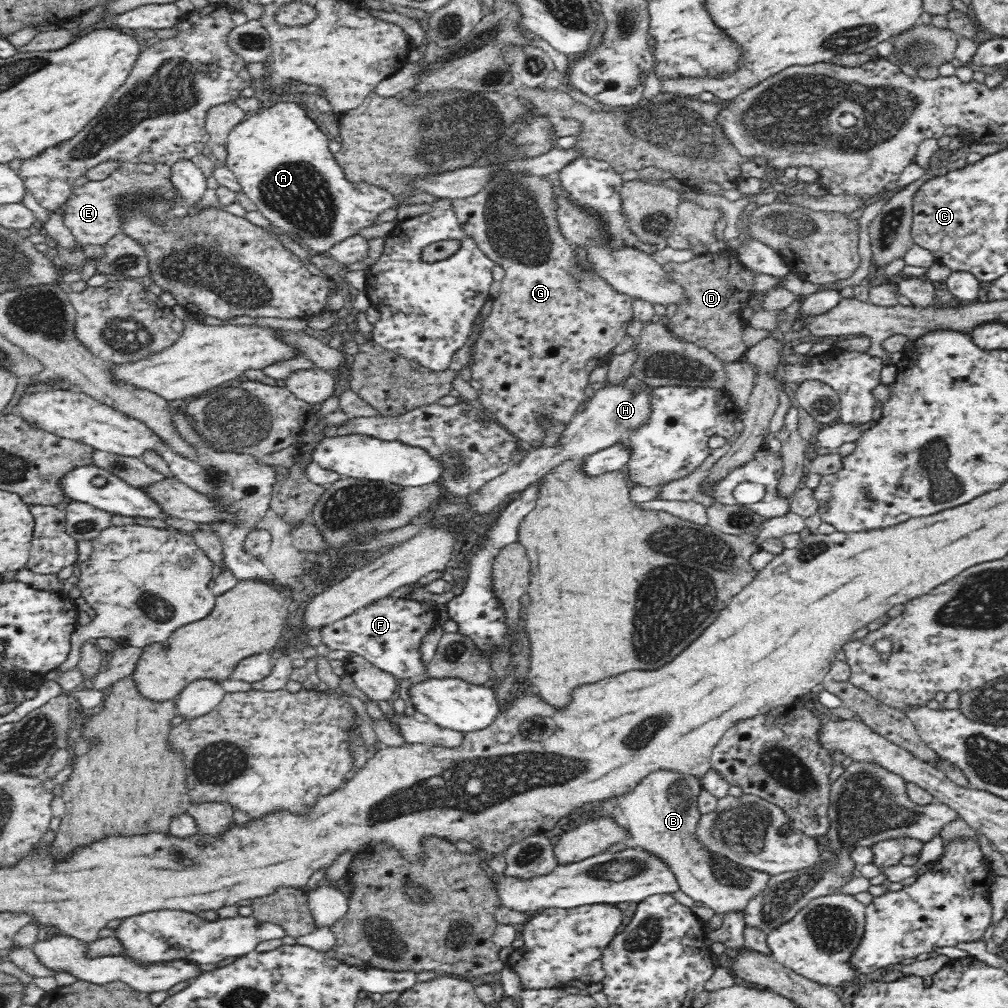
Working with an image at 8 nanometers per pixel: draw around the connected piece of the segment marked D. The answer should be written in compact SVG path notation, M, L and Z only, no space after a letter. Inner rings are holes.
M717 246L712 252L696 255L687 262L667 262L663 269L671 280L683 290L683 301L675 304L676 312L670 318L667 331L674 339L698 343L722 361L738 361L749 350L744 342L744 330L749 324L744 322L741 312L754 296L754 280L759 274L744 265L734 250L722 250Z

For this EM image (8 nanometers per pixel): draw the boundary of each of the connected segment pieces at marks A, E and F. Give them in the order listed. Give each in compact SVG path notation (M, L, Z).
M274 103L248 116L232 129L226 146L227 158L224 164L236 175L240 191L258 206L266 220L270 220L272 229L290 235L312 255L328 254L328 250L338 242L360 234L360 230L368 226L374 226L384 212L399 209L400 200L382 185L366 181L352 182L346 178L343 166L330 152L327 136L298 103Z
M125 168L114 171L104 180L89 180L84 185L76 187L72 196L61 207L63 223L76 235L76 239L82 243L82 246L88 244L103 246L107 240L120 232L119 218L116 213L120 198L132 198L136 197L136 194L164 194L164 197L172 198L173 187L168 180L156 171L153 174L147 174Z
M388 595L324 626L321 630L322 642L332 650L356 652L396 680L408 680L412 685L419 685L429 680L428 668L420 650L422 640L430 630L441 627L436 608L437 605L419 599Z

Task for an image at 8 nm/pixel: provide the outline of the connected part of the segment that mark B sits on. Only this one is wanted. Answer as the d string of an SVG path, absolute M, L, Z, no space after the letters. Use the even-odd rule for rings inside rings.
M668 768L656 770L620 798L620 810L628 818L629 836L635 846L664 859L679 878L683 893L720 914L743 915L748 903L768 889L772 875L710 855L696 842L693 834L701 813L697 798L702 789L703 784L696 775Z

